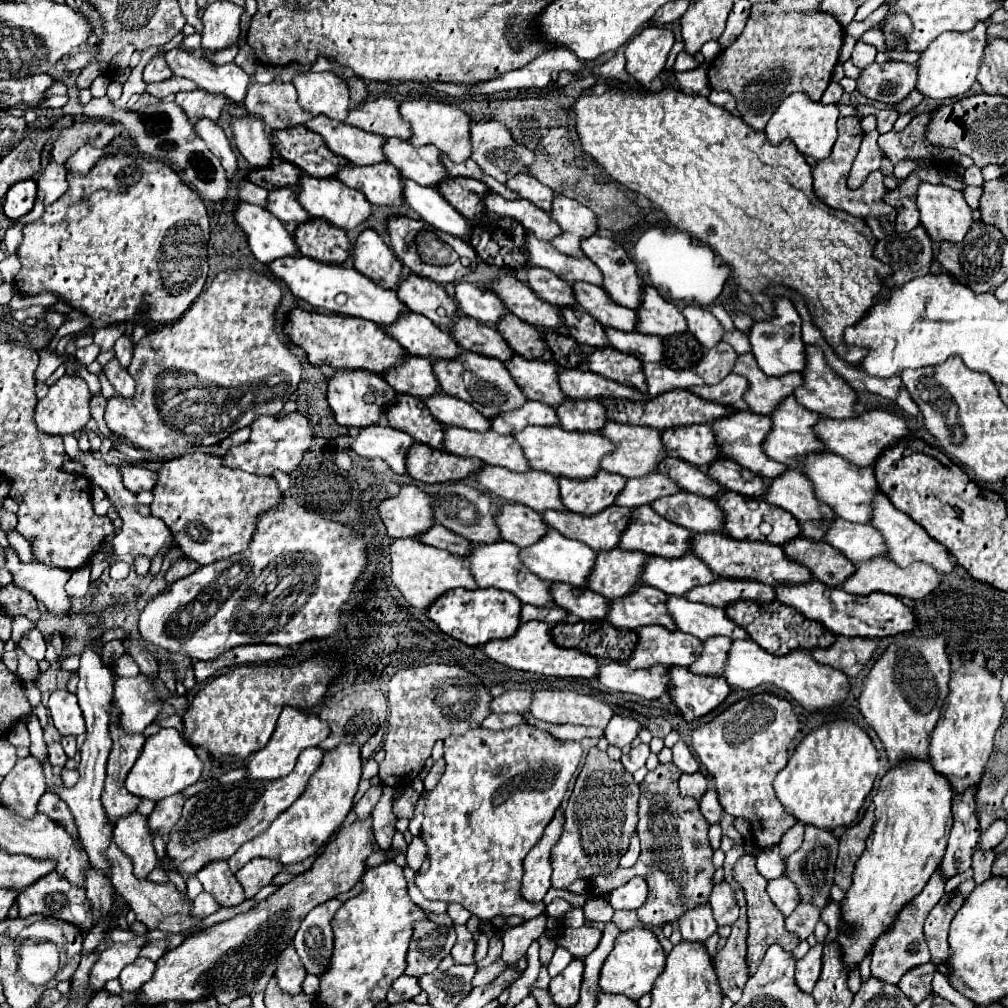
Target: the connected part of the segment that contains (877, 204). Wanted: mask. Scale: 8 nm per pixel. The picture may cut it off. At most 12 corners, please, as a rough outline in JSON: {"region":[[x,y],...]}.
{"region":[[858,117],[838,119],[828,159],[812,165],[814,193],[832,209],[860,219],[896,221],[884,201],[882,173],[846,185],[858,155]]}

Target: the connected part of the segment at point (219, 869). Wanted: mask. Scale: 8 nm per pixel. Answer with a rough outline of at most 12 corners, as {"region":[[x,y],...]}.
{"region":[[226,859],[196,873],[204,891],[224,907],[246,899]]}

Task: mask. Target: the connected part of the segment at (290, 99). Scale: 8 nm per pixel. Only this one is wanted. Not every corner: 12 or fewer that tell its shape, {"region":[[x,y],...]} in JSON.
{"region":[[252,83],[244,107],[270,129],[304,125],[294,85]]}

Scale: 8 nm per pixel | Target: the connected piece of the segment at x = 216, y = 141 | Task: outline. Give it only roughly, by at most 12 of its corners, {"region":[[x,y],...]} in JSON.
{"region":[[198,119],[194,129],[222,161],[228,179],[236,171],[224,131],[212,119]]}

